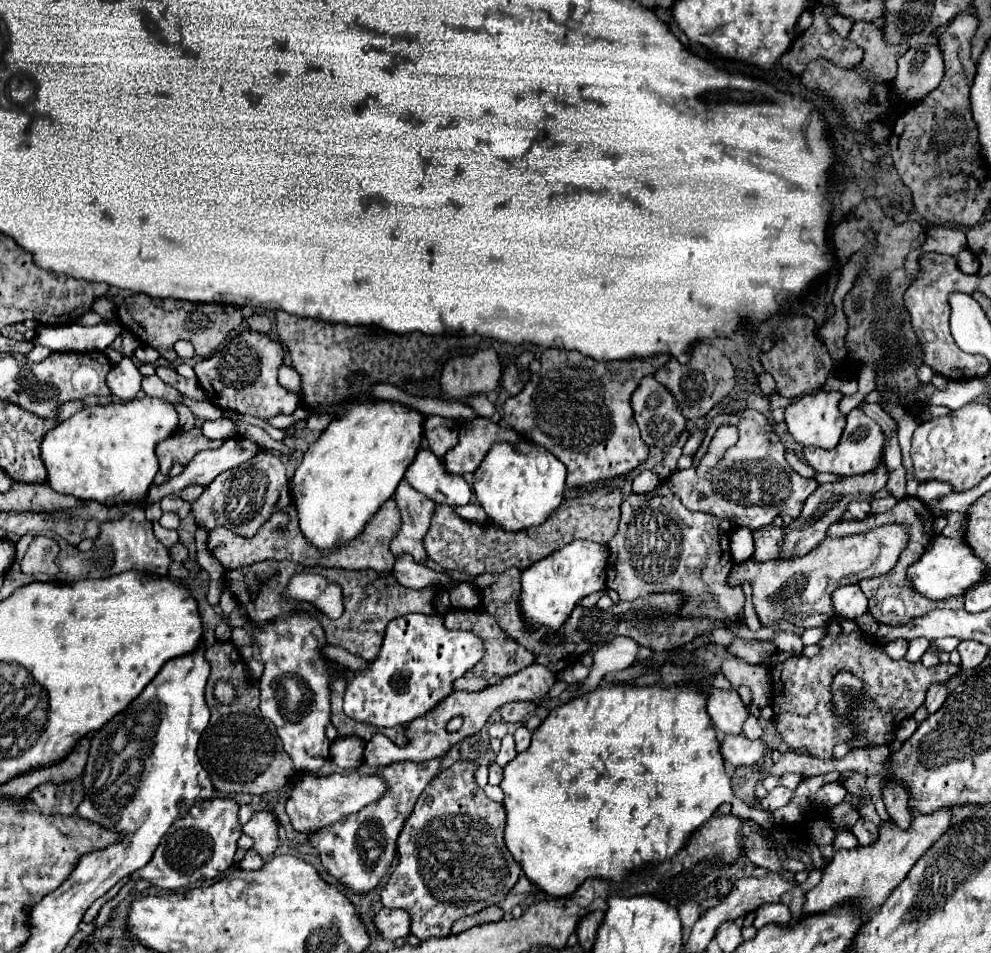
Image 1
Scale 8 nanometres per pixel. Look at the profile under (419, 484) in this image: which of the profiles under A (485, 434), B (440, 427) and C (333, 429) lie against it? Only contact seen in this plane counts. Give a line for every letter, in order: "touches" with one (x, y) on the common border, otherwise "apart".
A: touches (448, 470)
B: touches (434, 454)
C: touches (411, 463)

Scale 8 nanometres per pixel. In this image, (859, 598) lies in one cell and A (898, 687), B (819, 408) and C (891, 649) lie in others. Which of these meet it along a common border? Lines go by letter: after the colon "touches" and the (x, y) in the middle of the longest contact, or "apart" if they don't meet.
A: touches (843, 618)
B: apart
C: apart

